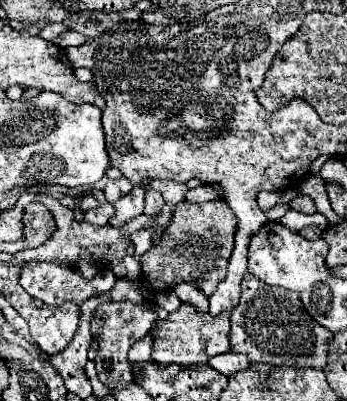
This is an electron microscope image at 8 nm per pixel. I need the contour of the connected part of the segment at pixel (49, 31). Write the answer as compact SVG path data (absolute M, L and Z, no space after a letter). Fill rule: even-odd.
M52 23L44 27L39 36L56 44L56 42L58 42L58 36L60 36L60 34L66 30L68 30L68 27L62 23Z

